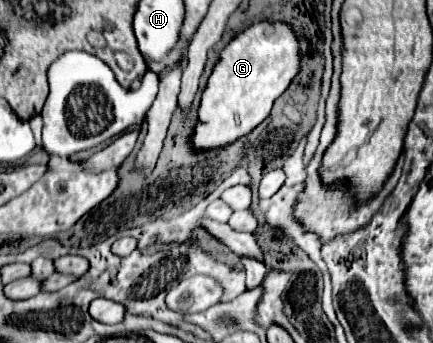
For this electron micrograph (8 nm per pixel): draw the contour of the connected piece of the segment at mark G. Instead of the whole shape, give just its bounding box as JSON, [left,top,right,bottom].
[190,23,300,151]

